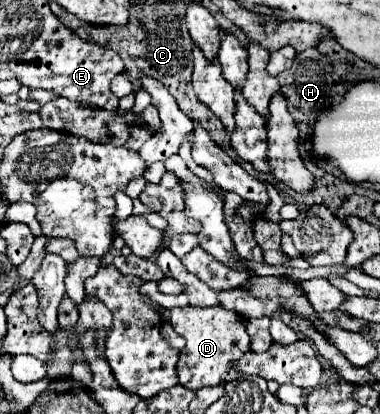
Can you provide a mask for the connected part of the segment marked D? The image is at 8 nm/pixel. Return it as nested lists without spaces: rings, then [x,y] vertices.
[[[172,307],[168,323],[178,335],[186,339],[186,347],[180,351],[178,377],[188,389],[202,389],[218,385],[226,379],[232,365],[250,351],[250,337],[246,331],[246,319],[226,307]]]

